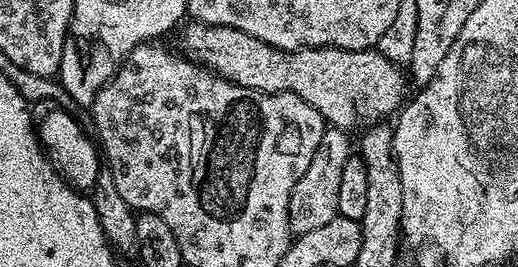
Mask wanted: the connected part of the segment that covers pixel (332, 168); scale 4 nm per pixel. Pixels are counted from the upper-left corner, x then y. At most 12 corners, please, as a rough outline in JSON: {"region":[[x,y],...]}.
{"region":[[326,126],[289,198],[289,229],[338,218],[339,184],[355,147]]}

